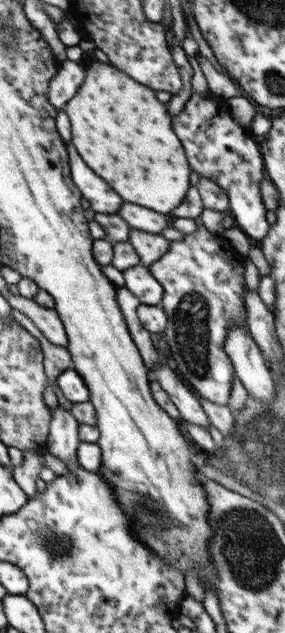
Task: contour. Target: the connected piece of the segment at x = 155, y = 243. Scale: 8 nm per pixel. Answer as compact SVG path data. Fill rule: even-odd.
M131 228L129 241L140 256L145 266L158 261L171 248L171 241L166 240L162 234L148 233L146 230Z

